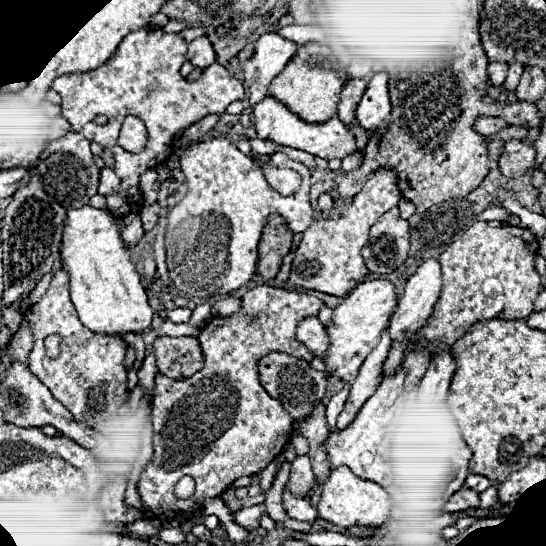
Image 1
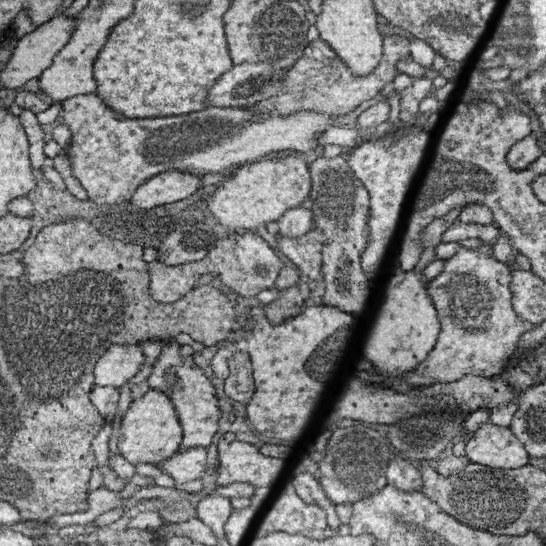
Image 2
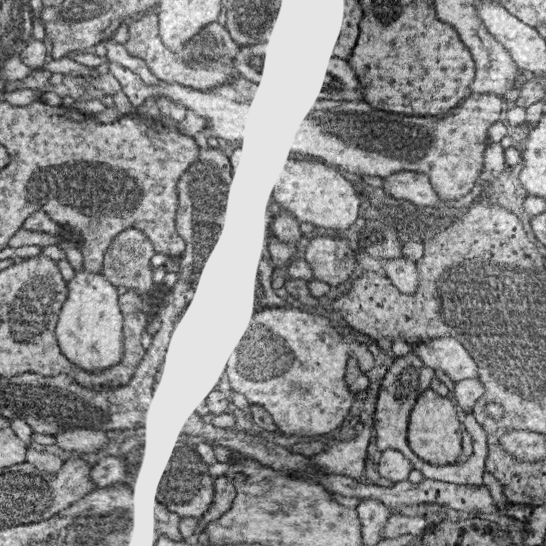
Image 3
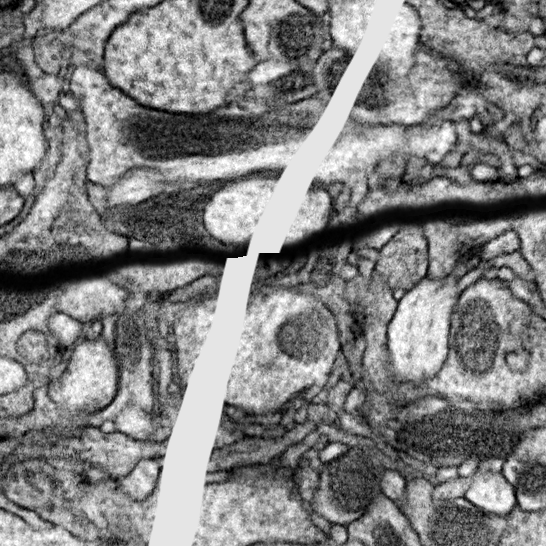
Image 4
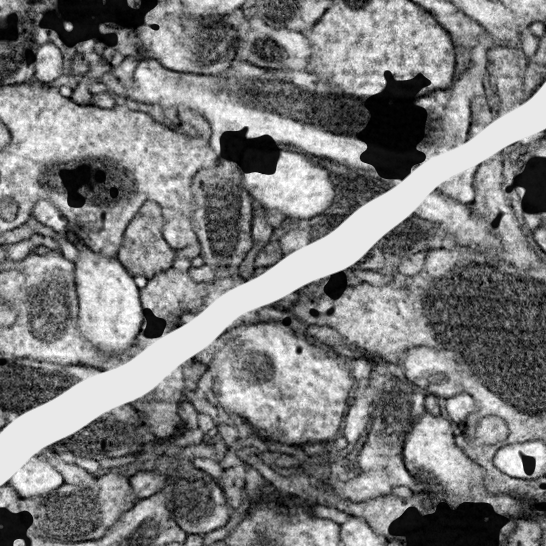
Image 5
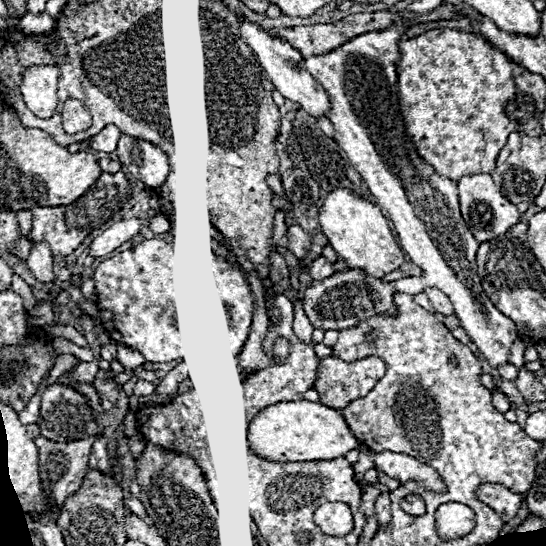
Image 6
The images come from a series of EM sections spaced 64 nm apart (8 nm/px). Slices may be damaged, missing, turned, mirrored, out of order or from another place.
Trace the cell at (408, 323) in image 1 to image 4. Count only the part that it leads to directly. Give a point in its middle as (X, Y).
(139, 185)

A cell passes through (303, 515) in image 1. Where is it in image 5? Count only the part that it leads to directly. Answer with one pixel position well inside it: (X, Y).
(290, 107)

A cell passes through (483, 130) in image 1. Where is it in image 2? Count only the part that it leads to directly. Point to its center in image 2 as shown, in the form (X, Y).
(12, 269)

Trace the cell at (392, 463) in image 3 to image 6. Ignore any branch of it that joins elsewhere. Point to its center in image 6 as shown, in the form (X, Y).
(39, 263)

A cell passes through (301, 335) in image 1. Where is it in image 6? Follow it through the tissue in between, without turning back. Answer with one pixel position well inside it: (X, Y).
(319, 269)

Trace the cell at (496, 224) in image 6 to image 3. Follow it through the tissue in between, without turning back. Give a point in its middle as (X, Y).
(332, 79)

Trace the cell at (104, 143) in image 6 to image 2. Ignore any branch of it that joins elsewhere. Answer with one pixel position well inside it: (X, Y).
(106, 399)

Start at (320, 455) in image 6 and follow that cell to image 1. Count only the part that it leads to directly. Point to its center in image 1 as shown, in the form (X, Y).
(106, 293)

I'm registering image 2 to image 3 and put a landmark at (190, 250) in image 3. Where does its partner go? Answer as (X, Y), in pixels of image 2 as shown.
(356, 267)

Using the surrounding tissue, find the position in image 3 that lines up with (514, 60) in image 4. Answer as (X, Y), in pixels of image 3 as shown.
(75, 3)

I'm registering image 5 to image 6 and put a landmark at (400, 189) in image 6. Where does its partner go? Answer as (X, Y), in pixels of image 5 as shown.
(311, 125)

